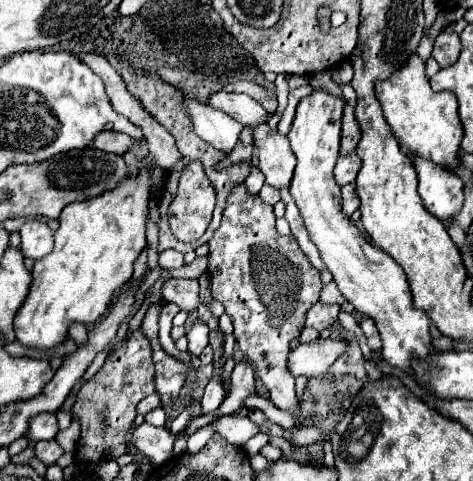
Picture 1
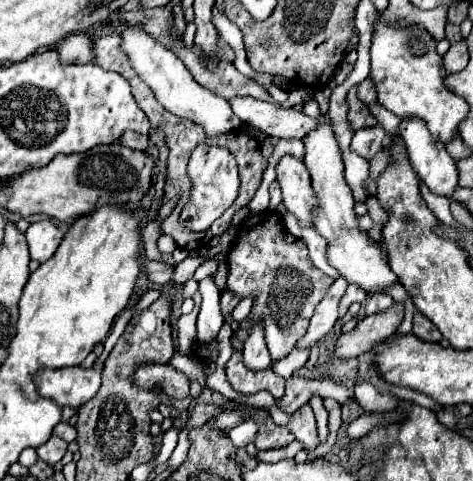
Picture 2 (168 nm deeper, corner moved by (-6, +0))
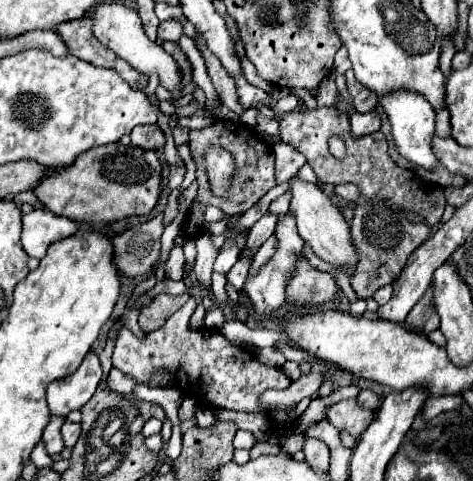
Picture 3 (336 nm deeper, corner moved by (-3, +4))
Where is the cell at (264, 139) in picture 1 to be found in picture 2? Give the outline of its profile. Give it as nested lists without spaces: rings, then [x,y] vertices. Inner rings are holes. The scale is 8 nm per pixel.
[[[286,155],[280,159],[276,175],[288,213],[298,219],[300,227],[314,227],[314,207],[318,207],[318,199],[314,195],[306,165],[296,157]]]

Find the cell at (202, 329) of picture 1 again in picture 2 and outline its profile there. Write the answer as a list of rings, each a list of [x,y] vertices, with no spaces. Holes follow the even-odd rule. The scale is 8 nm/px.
[[[212,277],[200,281],[202,307],[198,315],[198,343],[210,343],[216,339],[220,327],[224,325],[224,317],[220,311],[220,291],[214,285]]]

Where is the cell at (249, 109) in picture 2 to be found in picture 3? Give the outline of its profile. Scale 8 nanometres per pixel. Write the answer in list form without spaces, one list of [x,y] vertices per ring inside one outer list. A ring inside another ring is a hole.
[[[319,107],[315,111],[289,111],[279,113],[273,111],[275,119],[279,121],[279,137],[283,143],[289,143],[299,153],[307,157],[307,163],[317,173],[317,179],[323,183],[343,185],[343,183],[355,183],[361,189],[359,199],[355,201],[355,217],[351,221],[351,243],[359,255],[357,271],[351,277],[351,287],[357,293],[359,299],[371,297],[379,287],[395,281],[401,273],[401,269],[407,263],[407,257],[417,249],[431,233],[431,227],[435,227],[441,221],[443,209],[445,209],[445,197],[441,193],[441,187],[429,181],[423,181],[413,171],[399,167],[387,151],[385,135],[381,131],[351,139],[349,135],[349,119],[343,113],[337,113],[335,107]],[[331,135],[343,135],[347,143],[347,159],[339,163],[331,157],[327,149],[327,139]],[[401,209],[409,209],[413,213],[419,213],[425,223],[413,225],[405,219]]]

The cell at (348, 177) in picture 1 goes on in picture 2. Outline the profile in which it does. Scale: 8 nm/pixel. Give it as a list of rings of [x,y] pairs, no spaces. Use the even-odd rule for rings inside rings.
[[[380,125],[362,127],[360,131],[354,133],[352,151],[358,153],[358,155],[362,155],[364,159],[372,159],[372,155],[374,155],[378,149],[382,149],[384,137],[386,137],[386,131],[384,131]]]

